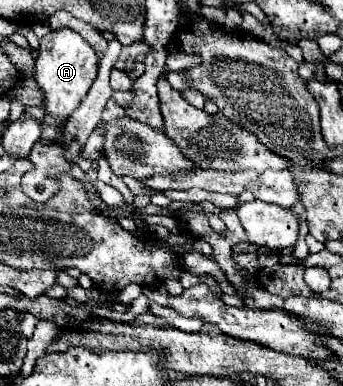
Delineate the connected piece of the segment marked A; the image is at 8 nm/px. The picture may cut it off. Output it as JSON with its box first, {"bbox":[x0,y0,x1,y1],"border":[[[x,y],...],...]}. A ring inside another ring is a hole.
{"bbox":[35,28,99,138],"border":[[[69,28],[49,32],[39,42],[41,42],[41,46],[39,46],[37,62],[35,62],[35,66],[37,66],[35,80],[39,82],[39,86],[45,94],[45,118],[43,118],[41,138],[51,138],[55,134],[61,134],[61,132],[57,132],[57,124],[65,122],[75,112],[75,108],[79,106],[79,102],[91,88],[91,84],[97,76],[97,68],[99,68],[99,56],[97,56],[97,52],[93,52],[93,48],[89,44],[83,42],[83,38],[77,32],[73,32]]]}

